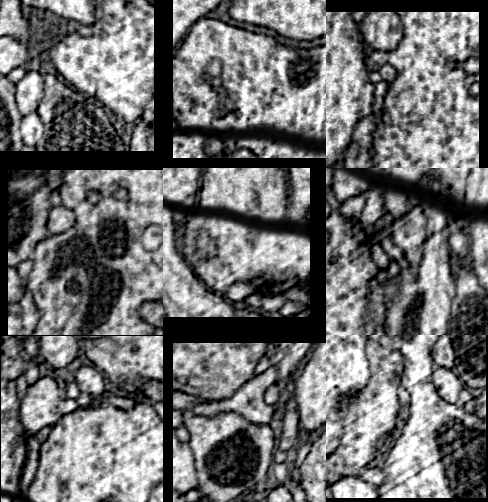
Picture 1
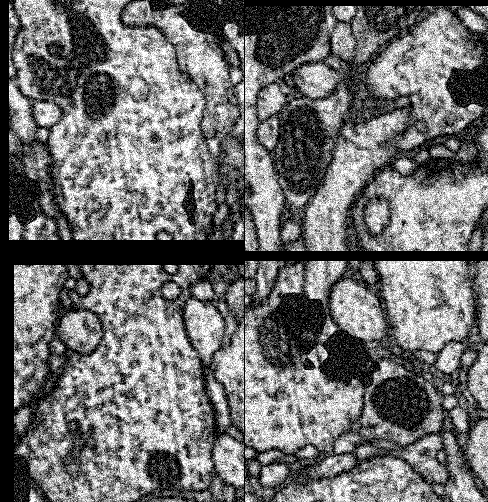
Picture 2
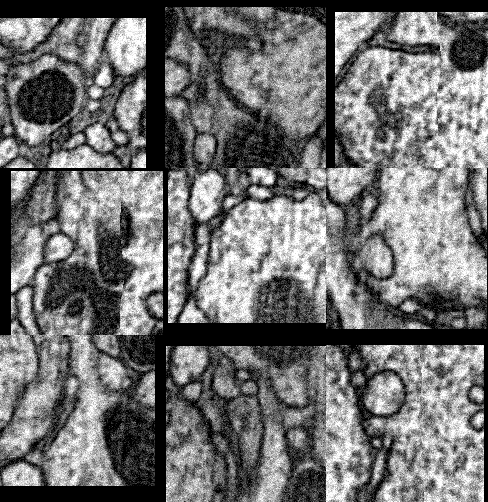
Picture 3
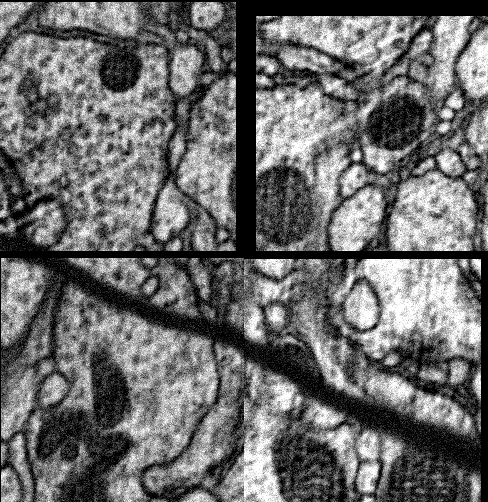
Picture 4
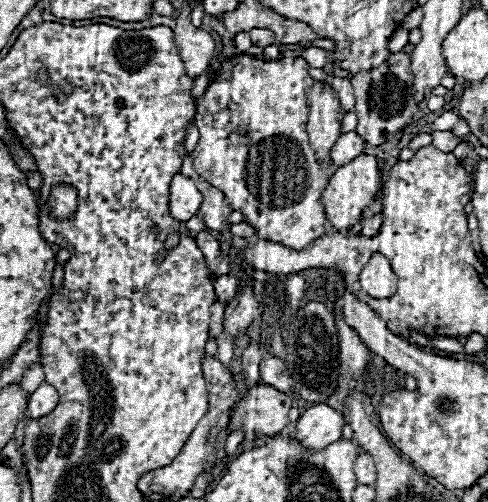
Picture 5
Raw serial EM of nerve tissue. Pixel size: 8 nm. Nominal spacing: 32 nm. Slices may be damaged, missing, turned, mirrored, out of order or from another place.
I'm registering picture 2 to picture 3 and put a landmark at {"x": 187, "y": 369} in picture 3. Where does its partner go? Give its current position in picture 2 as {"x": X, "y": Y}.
{"x": 201, "y": 314}

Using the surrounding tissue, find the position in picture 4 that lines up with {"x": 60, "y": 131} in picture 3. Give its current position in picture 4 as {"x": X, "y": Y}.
{"x": 409, "y": 156}

